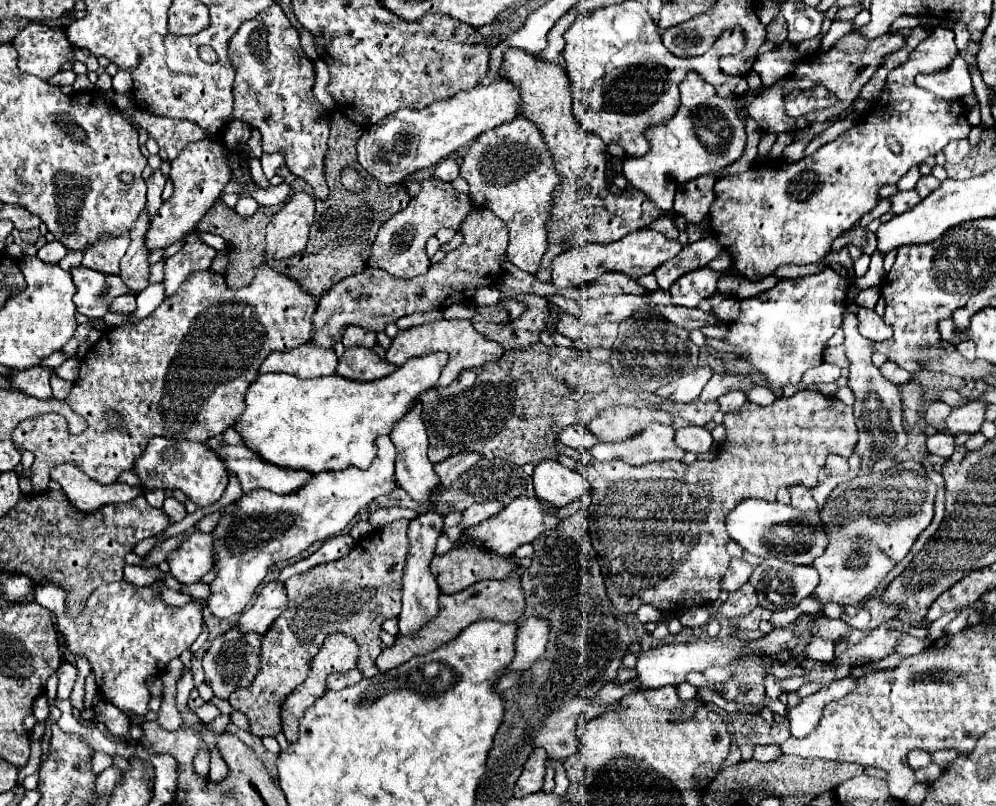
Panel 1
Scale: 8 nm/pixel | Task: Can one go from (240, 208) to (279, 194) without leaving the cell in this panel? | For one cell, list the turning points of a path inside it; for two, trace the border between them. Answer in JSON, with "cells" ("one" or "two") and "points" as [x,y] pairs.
{"cells":"two","points":[[241,196],[252,196],[254,199],[256,199],[256,201],[258,201],[258,203],[261,206]]}

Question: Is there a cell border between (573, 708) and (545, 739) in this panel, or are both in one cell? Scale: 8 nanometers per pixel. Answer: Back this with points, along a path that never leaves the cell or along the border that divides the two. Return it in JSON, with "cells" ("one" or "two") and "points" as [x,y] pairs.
{"cells":"one","points":[[558,722]]}

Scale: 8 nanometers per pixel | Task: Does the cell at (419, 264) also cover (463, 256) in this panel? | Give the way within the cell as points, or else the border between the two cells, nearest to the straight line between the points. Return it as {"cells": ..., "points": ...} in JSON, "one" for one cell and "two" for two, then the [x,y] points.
{"cells":"two","points":[[367,267],[383,269],[384,271],[390,273],[390,275],[393,275],[394,277],[400,279],[413,279],[414,277],[426,274],[431,265]]}

